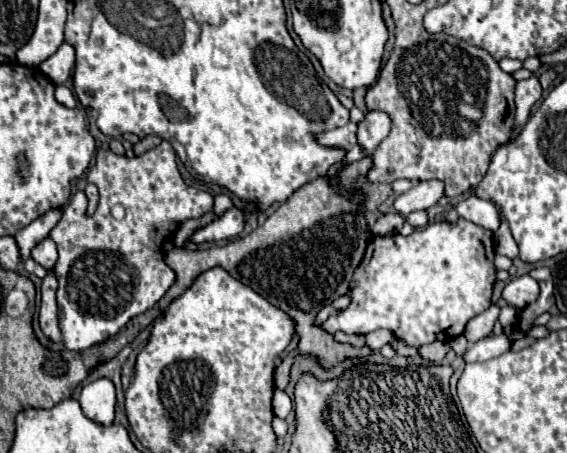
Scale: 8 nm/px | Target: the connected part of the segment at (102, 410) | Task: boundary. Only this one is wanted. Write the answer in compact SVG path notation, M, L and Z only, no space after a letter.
M98 378L92 384L86 384L80 394L80 406L86 418L98 424L112 424L114 420L114 382L110 378Z

